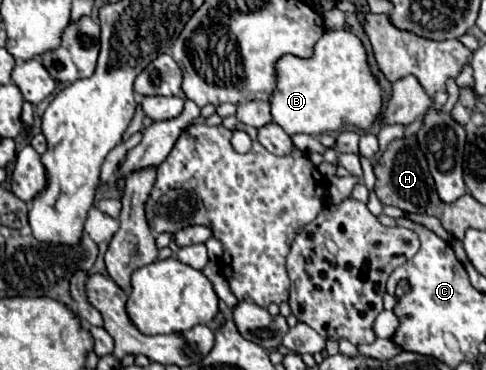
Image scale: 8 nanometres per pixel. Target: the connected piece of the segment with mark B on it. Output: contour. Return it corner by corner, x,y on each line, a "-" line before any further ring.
342,28
324,32
324,36
316,42
310,58
284,54
276,62
276,88
270,96
270,106
272,106
272,122
276,122
290,136
298,132
304,134
336,132
344,124
354,124
358,128
368,130
382,108
382,90
374,80
374,76
370,74
362,42
354,34

